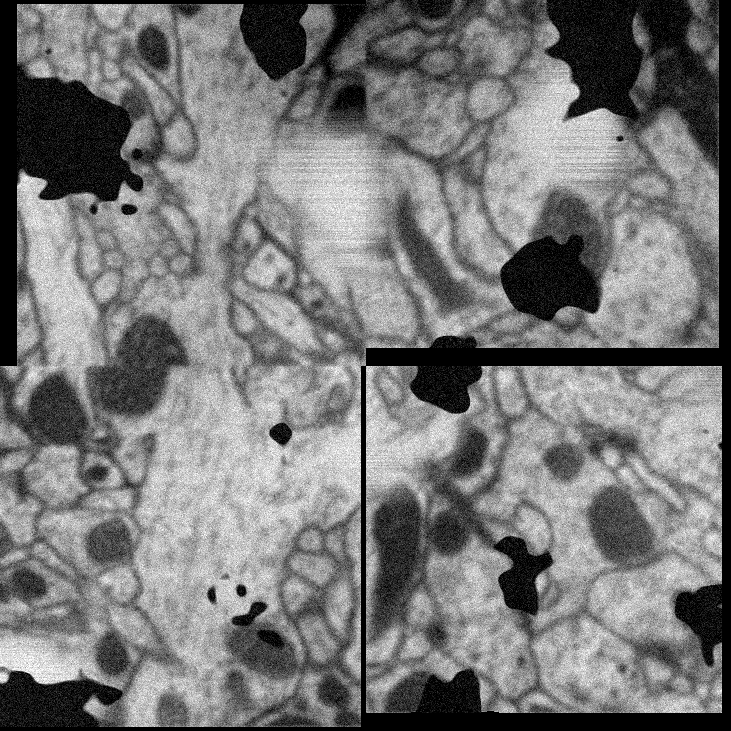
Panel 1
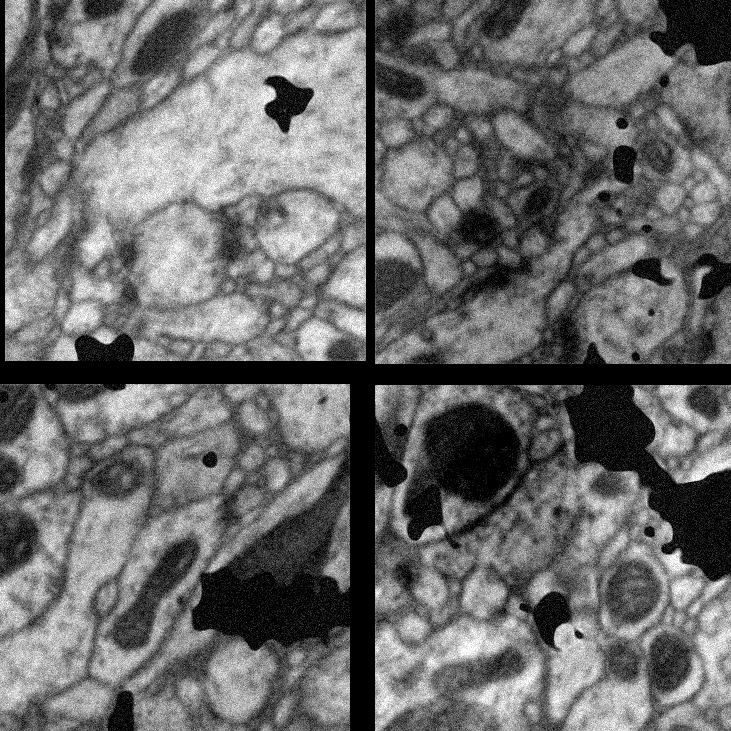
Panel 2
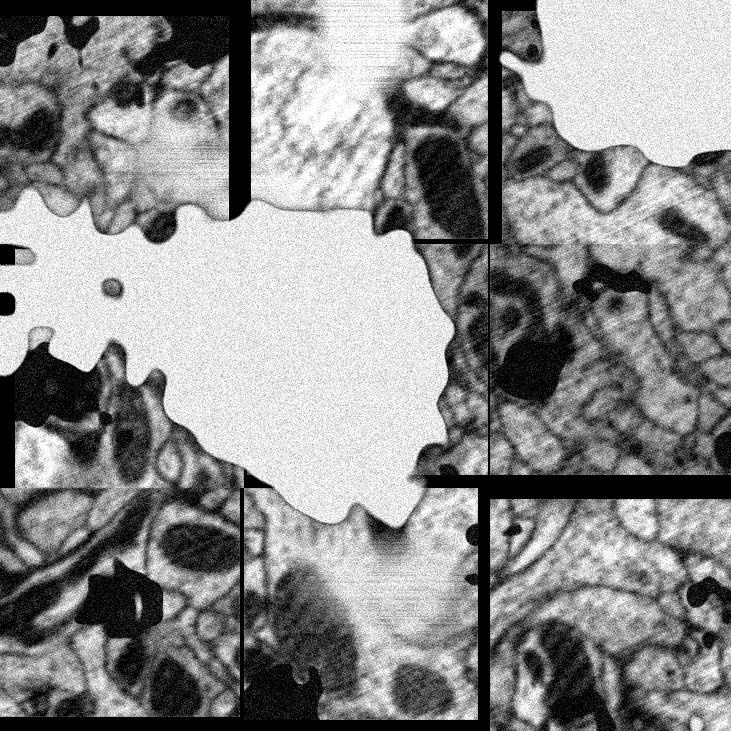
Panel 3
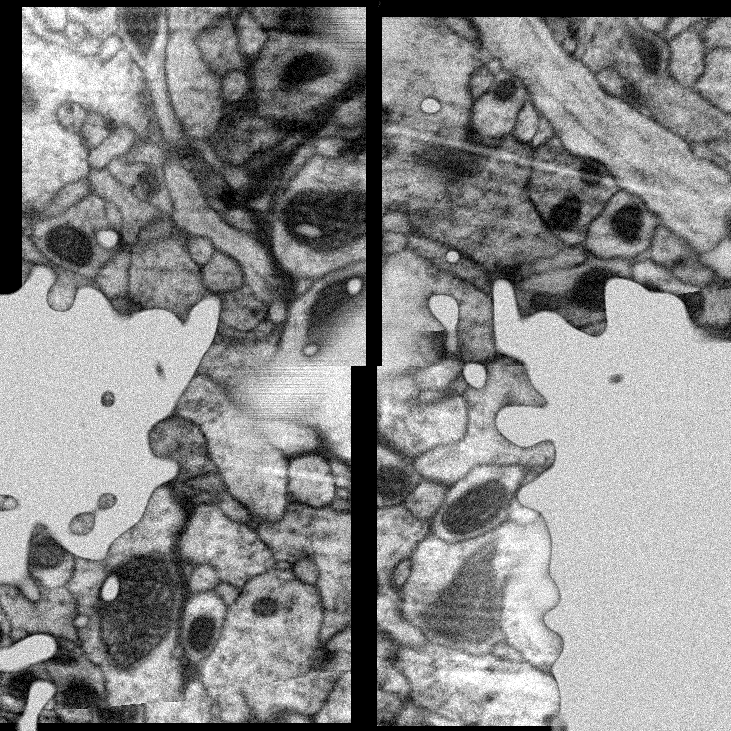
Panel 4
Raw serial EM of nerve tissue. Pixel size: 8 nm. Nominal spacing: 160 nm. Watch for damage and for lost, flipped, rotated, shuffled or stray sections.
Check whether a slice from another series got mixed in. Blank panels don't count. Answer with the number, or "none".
2

